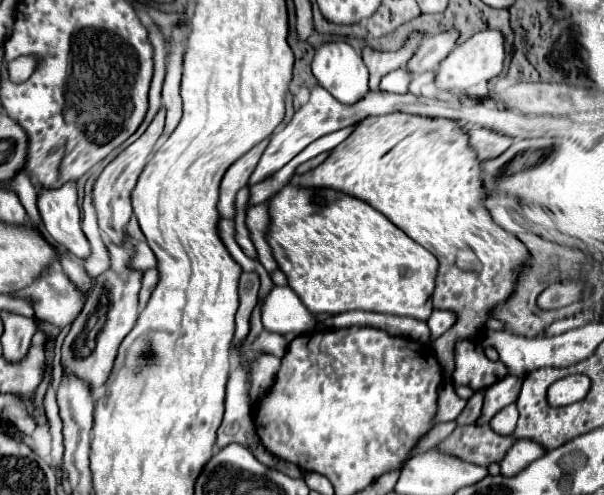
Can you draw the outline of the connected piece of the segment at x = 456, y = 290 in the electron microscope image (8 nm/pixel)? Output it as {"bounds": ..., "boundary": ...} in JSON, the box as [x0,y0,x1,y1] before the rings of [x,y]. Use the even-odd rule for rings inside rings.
{"bounds":[291,113,529,379],"boundary":[[[405,113],[363,119],[357,131],[337,145],[323,165],[305,175],[295,175],[291,183],[305,187],[331,187],[363,199],[381,211],[391,223],[401,227],[413,241],[437,255],[441,265],[433,293],[433,307],[439,311],[451,311],[457,317],[455,325],[433,343],[435,357],[447,379],[455,371],[455,345],[465,339],[479,339],[475,335],[485,331],[485,323],[493,311],[503,305],[511,293],[515,293],[521,269],[529,267],[529,249],[525,249],[525,245],[513,233],[495,225],[491,213],[483,205],[485,187],[481,177],[481,161],[477,159],[477,153],[473,153],[473,147],[469,145],[469,133],[465,133],[465,125],[461,121]],[[465,251],[469,251],[473,257],[461,257]]]}

